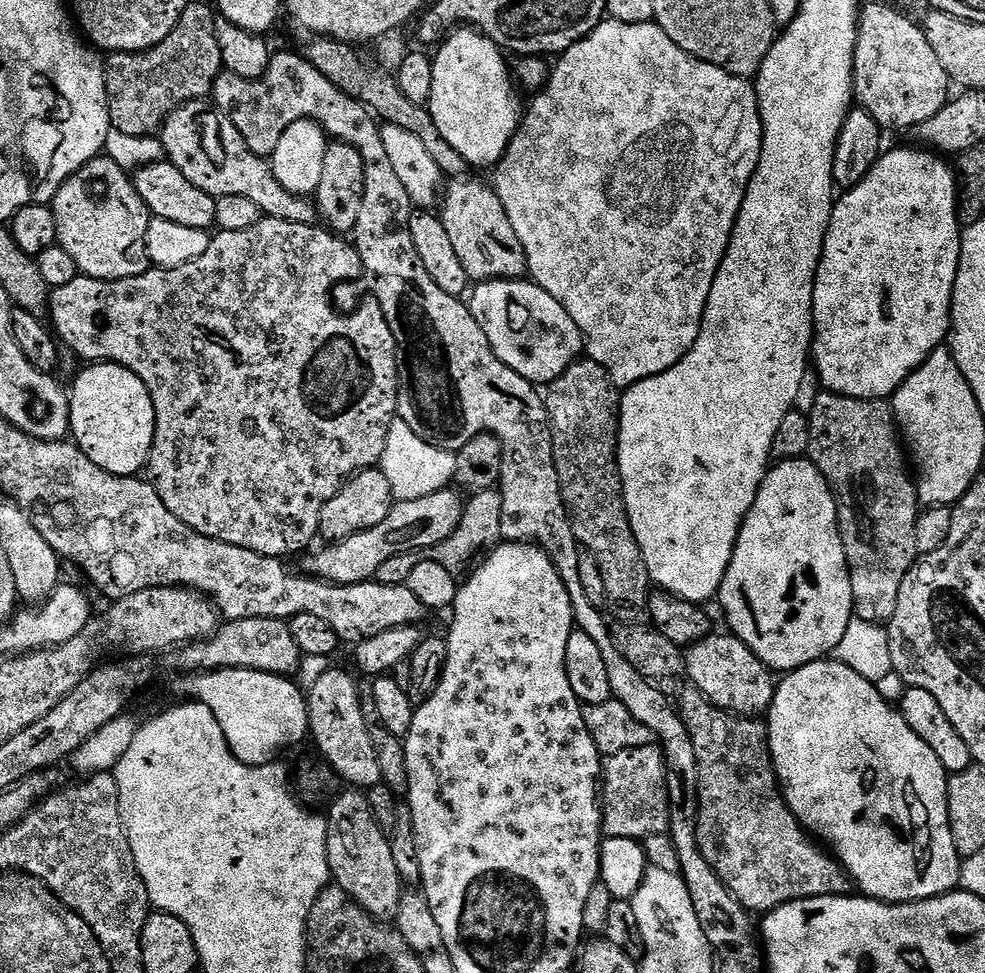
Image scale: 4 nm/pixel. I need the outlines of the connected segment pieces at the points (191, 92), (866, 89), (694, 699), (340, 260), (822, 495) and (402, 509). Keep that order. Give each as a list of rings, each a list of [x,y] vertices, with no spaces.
[[[189,2],[186,10],[182,10],[178,26],[174,26],[171,34],[158,42],[158,46],[145,52],[114,52],[107,57],[104,81],[108,113],[115,131],[156,136],[171,112],[192,100],[211,97],[216,79],[225,67],[216,33],[218,16],[213,5],[208,4]]]
[[[864,4],[860,9],[860,22],[856,25],[856,49],[854,50],[854,78],[852,91],[854,100],[864,111],[869,112],[881,129],[908,128],[914,130],[922,122],[934,118],[938,110],[950,99],[950,81],[938,54],[926,42],[926,34],[919,23],[916,24],[899,7],[887,8],[884,4]]]
[[[688,686],[679,693],[678,711],[694,742],[698,786],[696,787],[696,833],[698,850],[710,862],[714,874],[722,878],[730,895],[749,913],[767,914],[795,900],[819,896],[847,896],[853,891],[852,879],[835,855],[823,852],[810,838],[803,824],[788,809],[768,745],[768,725],[763,719],[734,716],[715,708],[697,688]]]
[[[261,218],[250,230],[217,231],[206,254],[186,266],[152,266],[146,274],[121,280],[99,280],[79,275],[74,282],[51,293],[50,324],[67,351],[84,362],[121,364],[142,378],[156,415],[154,442],[146,465],[147,479],[154,486],[158,498],[162,498],[166,510],[206,538],[221,540],[230,546],[242,546],[263,556],[289,558],[295,552],[303,553],[303,548],[312,539],[317,539],[326,502],[330,502],[330,498],[334,498],[334,494],[338,494],[344,483],[357,472],[377,467],[386,450],[386,434],[398,416],[396,391],[400,388],[400,370],[396,362],[396,343],[394,334],[390,334],[386,314],[382,314],[382,306],[378,306],[376,300],[365,298],[360,309],[349,316],[336,313],[328,297],[332,287],[364,276],[360,256],[355,247],[344,240],[347,239],[323,226]]]
[[[807,458],[781,460],[775,466],[769,467],[767,474],[764,475],[764,481],[760,484],[758,494],[754,498],[754,506],[750,506],[744,525],[740,527],[734,554],[730,558],[728,569],[720,583],[718,603],[724,607],[727,627],[732,627],[729,628],[731,635],[739,638],[746,646],[750,646],[750,650],[754,650],[756,657],[773,673],[787,674],[815,660],[831,657],[835,653],[838,642],[842,642],[842,634],[846,634],[846,626],[850,626],[850,622],[854,619],[850,574],[840,537],[840,519],[836,513],[836,506],[836,495],[833,494],[832,487],[826,482],[824,475],[812,465],[811,460]]]
[[[446,487],[426,498],[396,500],[390,514],[386,514],[386,518],[382,518],[378,526],[370,526],[370,530],[329,543],[324,546],[328,548],[313,556],[305,555],[303,571],[330,584],[367,584],[375,581],[378,570],[389,558],[403,552],[423,553],[446,542],[446,538],[450,538],[454,530],[458,530],[460,519],[464,516],[465,501],[460,500],[459,491],[452,491],[451,487]]]

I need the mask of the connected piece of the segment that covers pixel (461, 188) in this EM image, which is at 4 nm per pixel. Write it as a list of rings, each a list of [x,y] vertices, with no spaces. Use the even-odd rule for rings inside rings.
[[[456,178],[452,184],[443,189],[442,203],[438,208],[440,221],[446,226],[446,234],[450,234],[450,243],[466,269],[469,281],[483,282],[486,280],[519,280],[527,273],[526,250],[522,242],[518,242],[518,234],[514,234],[514,226],[510,226],[510,218],[506,218],[506,206],[498,198],[495,187],[482,184],[478,180]]]

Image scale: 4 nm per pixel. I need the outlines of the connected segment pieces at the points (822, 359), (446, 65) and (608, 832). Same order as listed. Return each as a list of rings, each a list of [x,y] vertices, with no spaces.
[[[896,148],[893,152],[885,151],[870,170],[870,174],[862,178],[858,186],[847,189],[841,195],[844,197],[841,200],[839,197],[832,206],[830,226],[814,282],[812,303],[814,339],[811,359],[814,361],[814,372],[820,377],[821,385],[827,391],[839,396],[887,401],[902,386],[902,382],[906,382],[906,378],[910,378],[910,374],[914,374],[914,370],[918,370],[918,366],[922,366],[922,362],[926,362],[926,358],[930,358],[930,354],[934,354],[934,350],[941,347],[950,336],[954,278],[958,278],[962,235],[962,225],[958,215],[958,177],[953,165],[947,159],[941,158],[935,151],[916,148]]]
[[[467,26],[453,32],[435,49],[434,90],[426,107],[438,134],[462,154],[465,165],[495,169],[520,127],[522,104],[520,108],[517,85],[504,59],[505,53],[489,36]]]
[[[655,743],[642,746],[638,750],[622,750],[622,754],[607,757],[602,764],[602,832],[605,837],[628,838],[644,841],[648,836],[662,836],[668,831],[670,822],[670,806],[668,805],[668,770],[664,766],[664,754]]]

